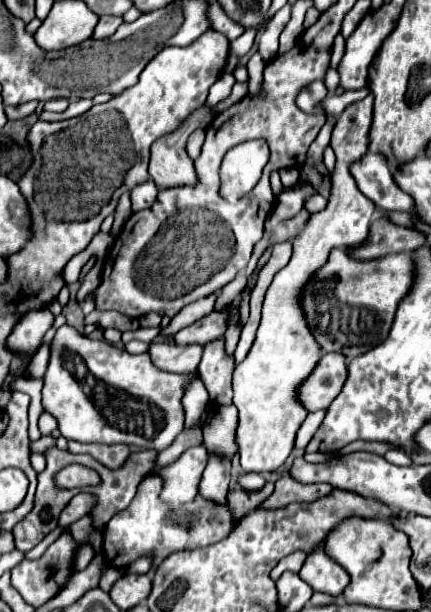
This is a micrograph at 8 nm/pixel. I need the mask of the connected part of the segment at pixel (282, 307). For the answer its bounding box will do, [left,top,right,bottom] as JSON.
[232,95,376,473]

